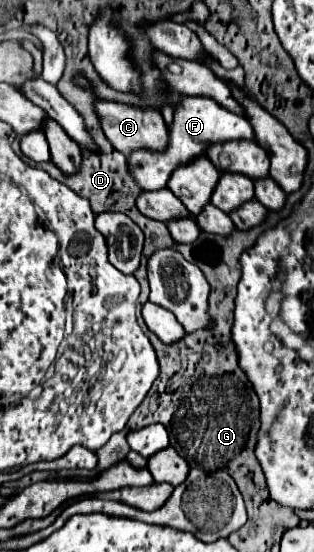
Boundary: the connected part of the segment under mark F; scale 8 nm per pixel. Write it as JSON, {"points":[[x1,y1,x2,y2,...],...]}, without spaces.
{"points":[[179,95,179,101,175,105,175,115,169,131,169,143,163,151,151,151,151,149,135,149,127,157,127,169,135,183,139,187,151,191,167,187,167,175,179,167,179,163,187,163,187,159,193,159,195,155,203,155,211,143,219,141,231,141,231,139,253,139,253,129,249,121,237,113,231,113,229,109,221,107,217,101,207,97,189,97]]}

